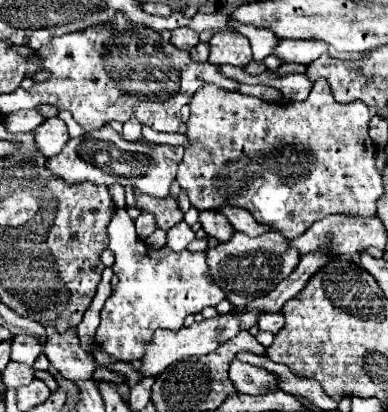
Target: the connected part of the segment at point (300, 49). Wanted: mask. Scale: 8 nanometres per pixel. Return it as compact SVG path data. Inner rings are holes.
M279 41L273 55L283 63L303 63L309 65L327 53L327 45L319 41Z

